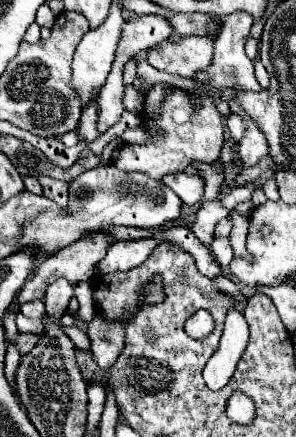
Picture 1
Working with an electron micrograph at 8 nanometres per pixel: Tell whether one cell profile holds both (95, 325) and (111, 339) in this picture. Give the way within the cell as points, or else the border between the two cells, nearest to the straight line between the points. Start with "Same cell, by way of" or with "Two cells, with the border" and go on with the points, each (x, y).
Same cell, by way of (104, 330)

